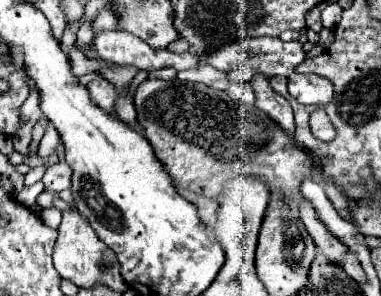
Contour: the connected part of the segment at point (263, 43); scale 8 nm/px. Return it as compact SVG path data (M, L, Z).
M256 37L256 39L240 39L236 43L228 43L224 47L218 47L216 51L210 51L208 55L204 55L204 63L212 65L218 71L234 71L240 67L250 67L256 73L262 75L282 75L282 77L290 77L296 69L298 63L302 63L306 59L306 53L302 49L302 45L298 41L290 41L284 43L278 37Z

